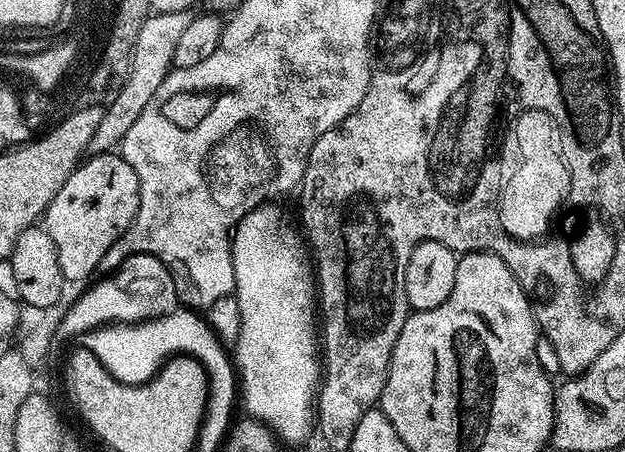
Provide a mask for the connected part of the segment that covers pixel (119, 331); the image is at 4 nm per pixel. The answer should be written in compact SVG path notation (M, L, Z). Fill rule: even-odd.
M181 308L161 318L151 318L140 324L110 324L88 334L81 335L80 345L85 346L119 380L128 386L142 386L149 381L151 372L156 372L165 365L170 356L192 356L193 348L189 344L191 328L198 315L188 309Z

